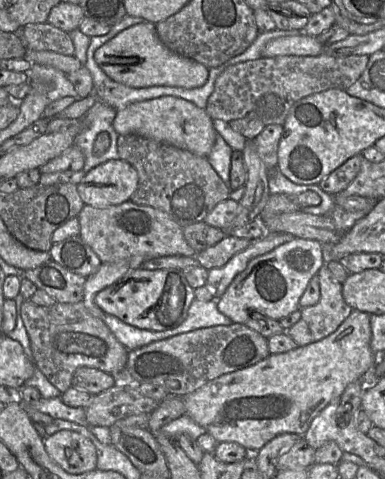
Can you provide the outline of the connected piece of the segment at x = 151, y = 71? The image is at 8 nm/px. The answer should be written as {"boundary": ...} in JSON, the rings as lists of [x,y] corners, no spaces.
{"boundary":[[[146,22],[131,26],[102,45],[94,54],[99,67],[115,82],[133,88],[171,86],[193,89],[203,86],[208,80],[209,69],[171,51],[160,40],[155,25]]]}

